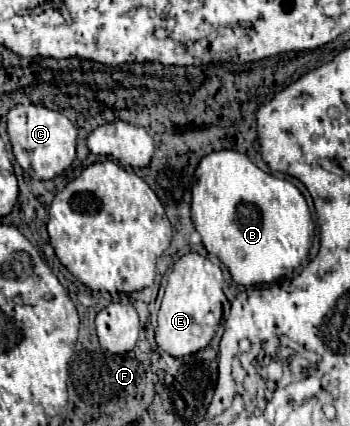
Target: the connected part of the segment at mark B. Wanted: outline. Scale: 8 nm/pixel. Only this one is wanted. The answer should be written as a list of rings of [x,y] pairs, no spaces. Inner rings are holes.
[[[220,150],[204,156],[196,168],[196,182],[192,186],[192,224],[202,236],[202,244],[210,256],[218,256],[230,270],[232,280],[242,286],[268,284],[276,278],[290,276],[312,246],[314,222],[310,218],[308,204],[300,190],[268,172],[262,172],[246,154],[236,150]]]

